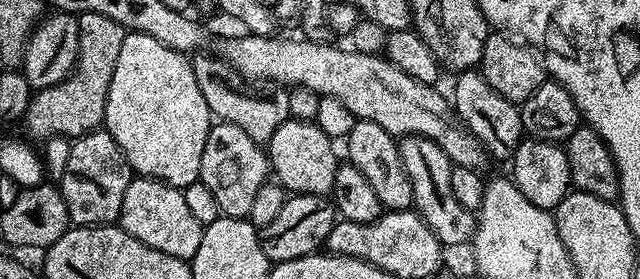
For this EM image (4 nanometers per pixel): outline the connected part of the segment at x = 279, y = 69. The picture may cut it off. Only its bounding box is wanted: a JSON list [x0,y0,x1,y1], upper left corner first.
[219,35,491,170]

